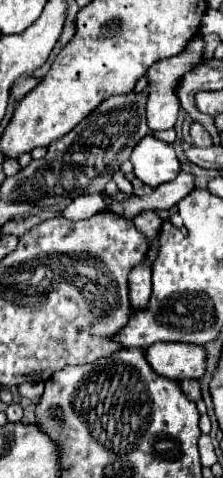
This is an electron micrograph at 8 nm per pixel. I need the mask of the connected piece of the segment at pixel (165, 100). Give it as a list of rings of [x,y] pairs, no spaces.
[[[195,37],[181,53],[157,61],[153,67],[149,67],[147,79],[149,79],[149,99],[147,99],[147,125],[151,131],[165,131],[171,129],[177,121],[177,115],[181,111],[181,103],[177,97],[177,87],[181,85],[183,77],[193,71],[197,65],[201,65],[205,59],[205,39]]]

